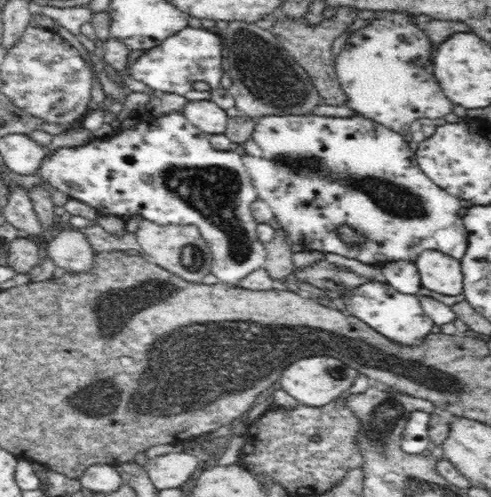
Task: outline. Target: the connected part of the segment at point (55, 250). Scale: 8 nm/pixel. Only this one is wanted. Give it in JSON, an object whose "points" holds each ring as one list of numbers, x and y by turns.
{"points":[[65,228,46,245,47,256,65,272,79,274,93,267,95,251,81,230]]}

